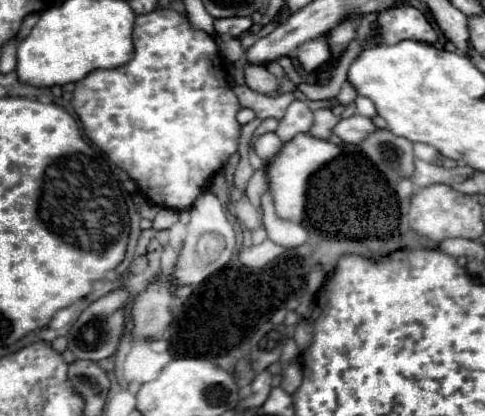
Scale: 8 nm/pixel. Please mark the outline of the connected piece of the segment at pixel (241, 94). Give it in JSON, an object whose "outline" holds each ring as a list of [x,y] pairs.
{"outline":[[[235,86],[235,94],[241,102],[241,106],[251,108],[259,120],[265,118],[277,118],[281,120],[287,112],[287,106],[293,102],[293,94],[281,94],[281,96],[265,96],[249,86]]]}

